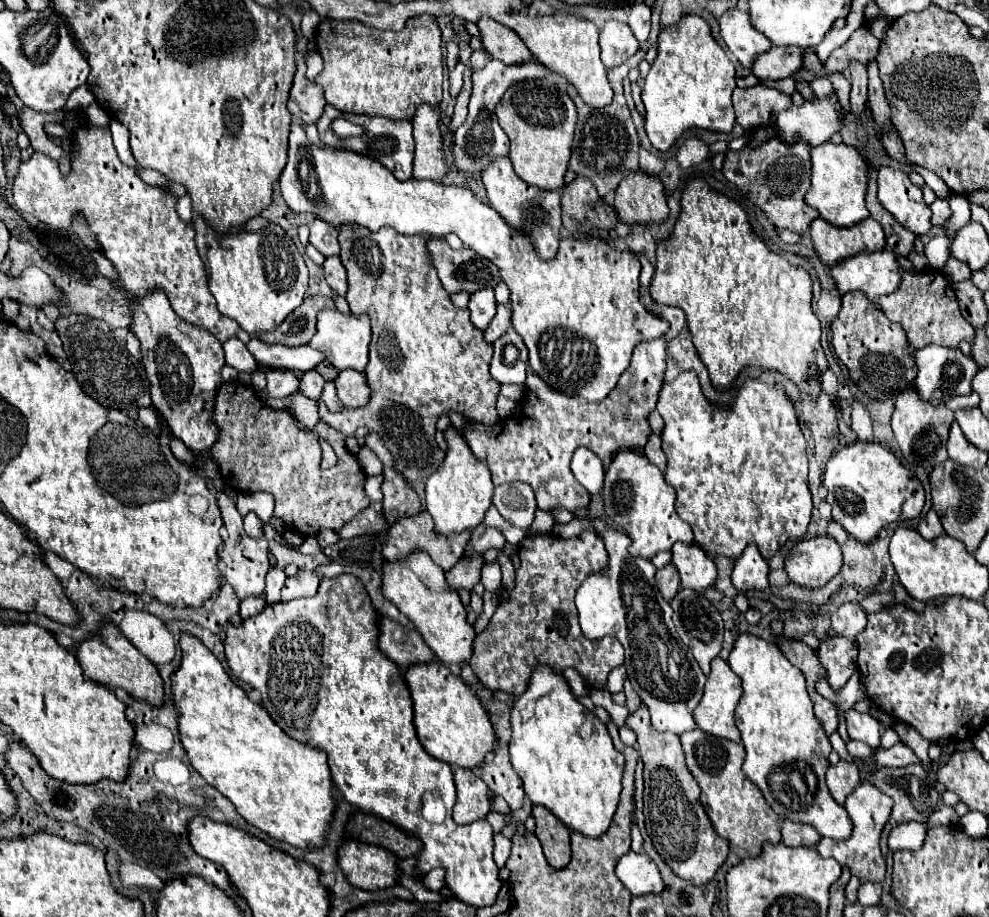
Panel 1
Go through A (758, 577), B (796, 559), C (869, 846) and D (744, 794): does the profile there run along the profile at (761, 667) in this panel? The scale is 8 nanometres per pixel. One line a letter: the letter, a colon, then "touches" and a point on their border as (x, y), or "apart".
A: apart
B: apart
C: touches (849, 824)
D: touches (756, 785)

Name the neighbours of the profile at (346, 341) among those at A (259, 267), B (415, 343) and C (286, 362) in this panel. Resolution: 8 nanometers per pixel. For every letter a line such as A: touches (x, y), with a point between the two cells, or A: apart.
A: apart
B: touches (371, 336)
C: touches (318, 351)

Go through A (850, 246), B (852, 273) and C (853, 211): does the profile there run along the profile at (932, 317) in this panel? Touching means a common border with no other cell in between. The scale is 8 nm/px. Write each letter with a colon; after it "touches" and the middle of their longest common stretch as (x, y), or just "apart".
A: apart
B: touches (895, 289)
C: apart

